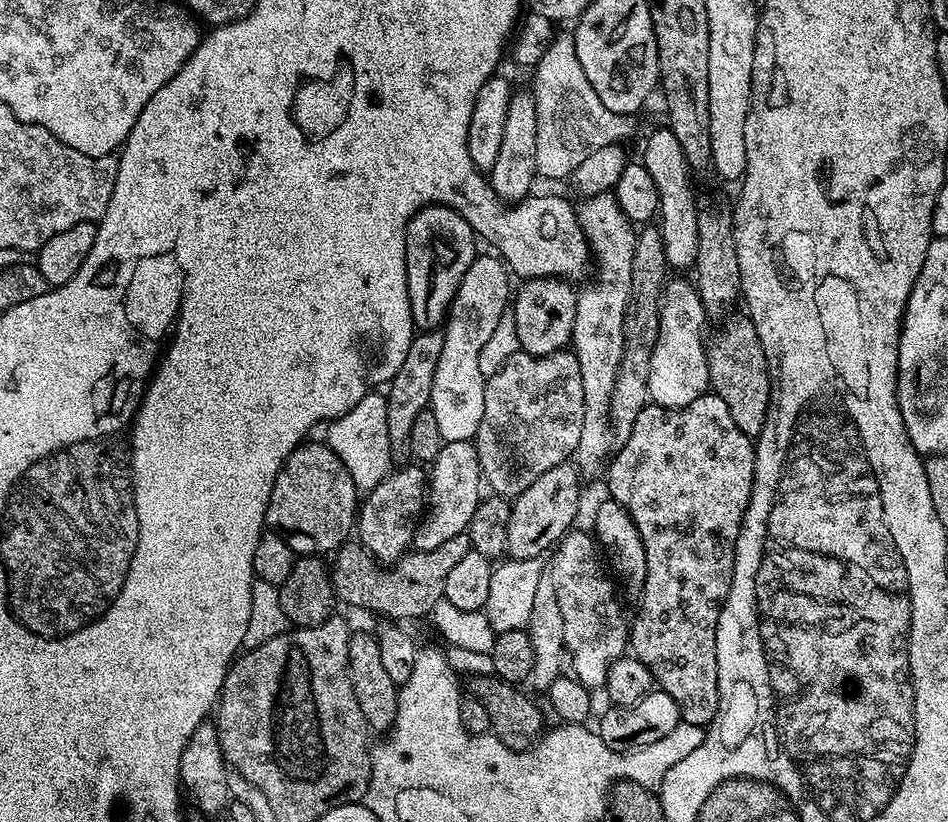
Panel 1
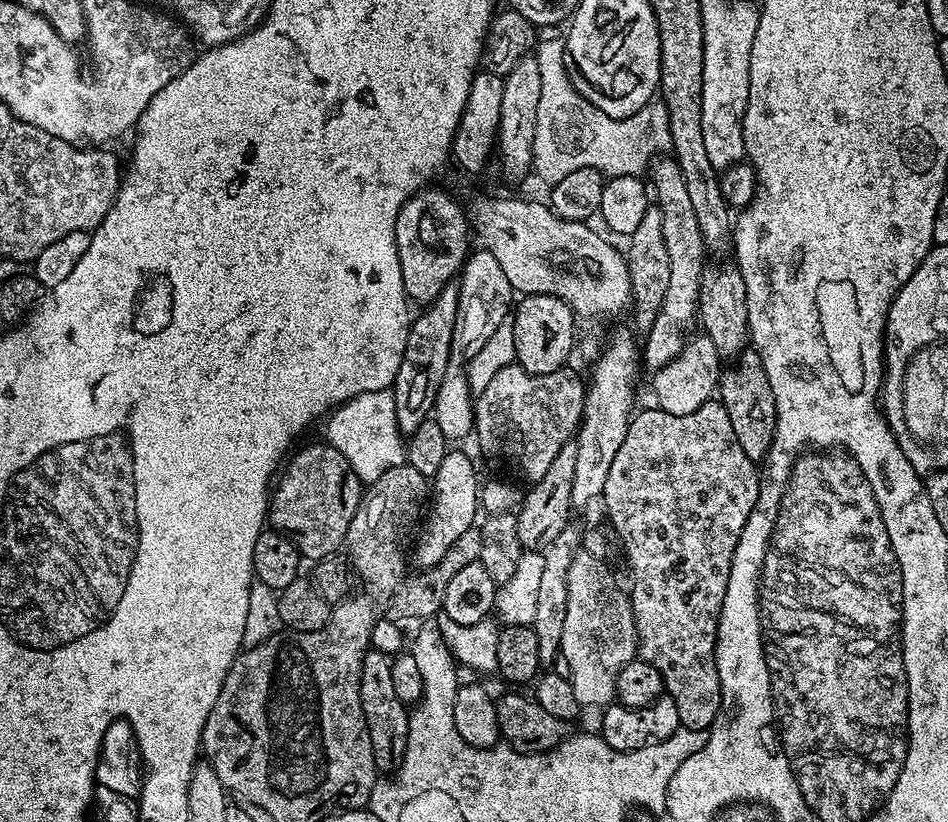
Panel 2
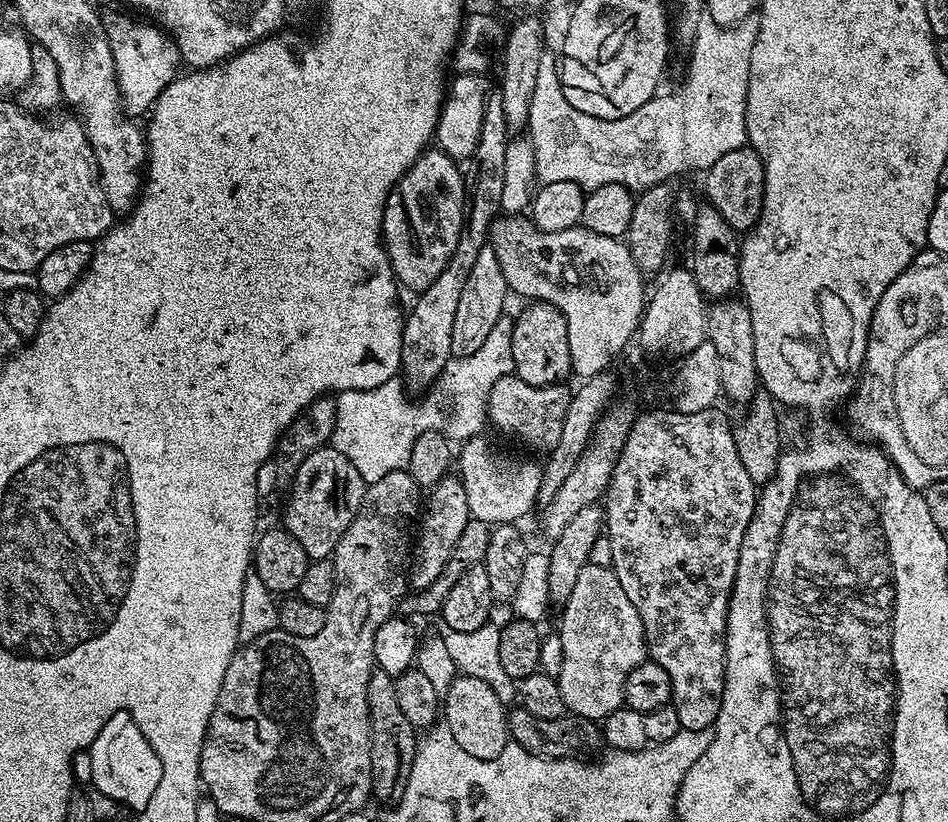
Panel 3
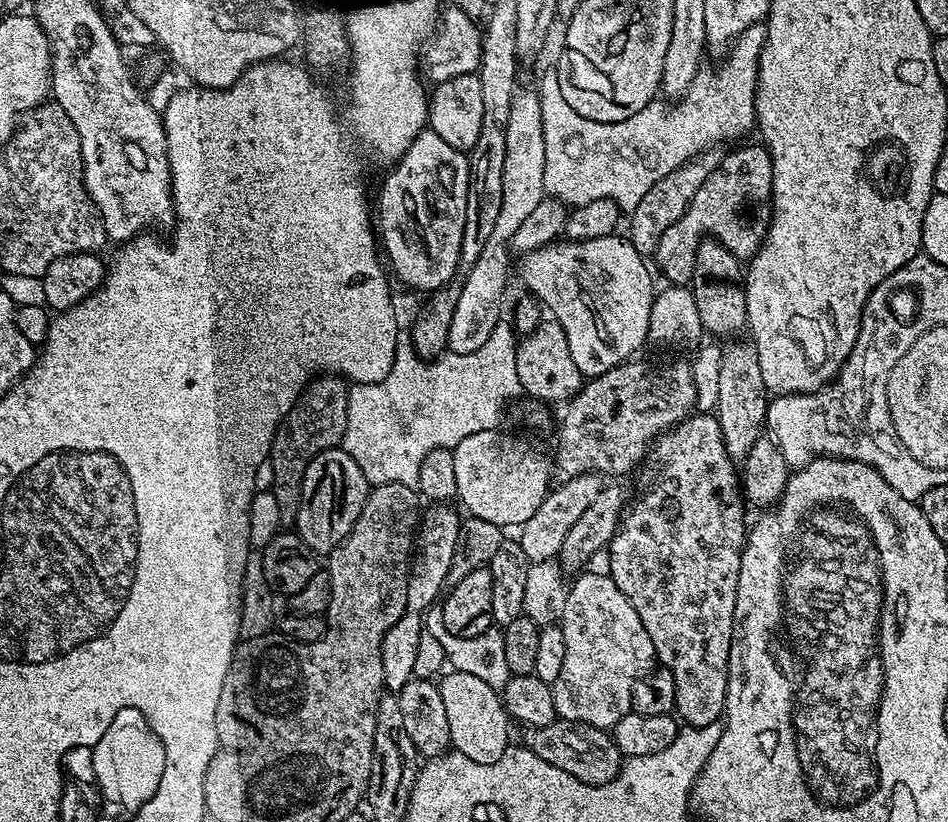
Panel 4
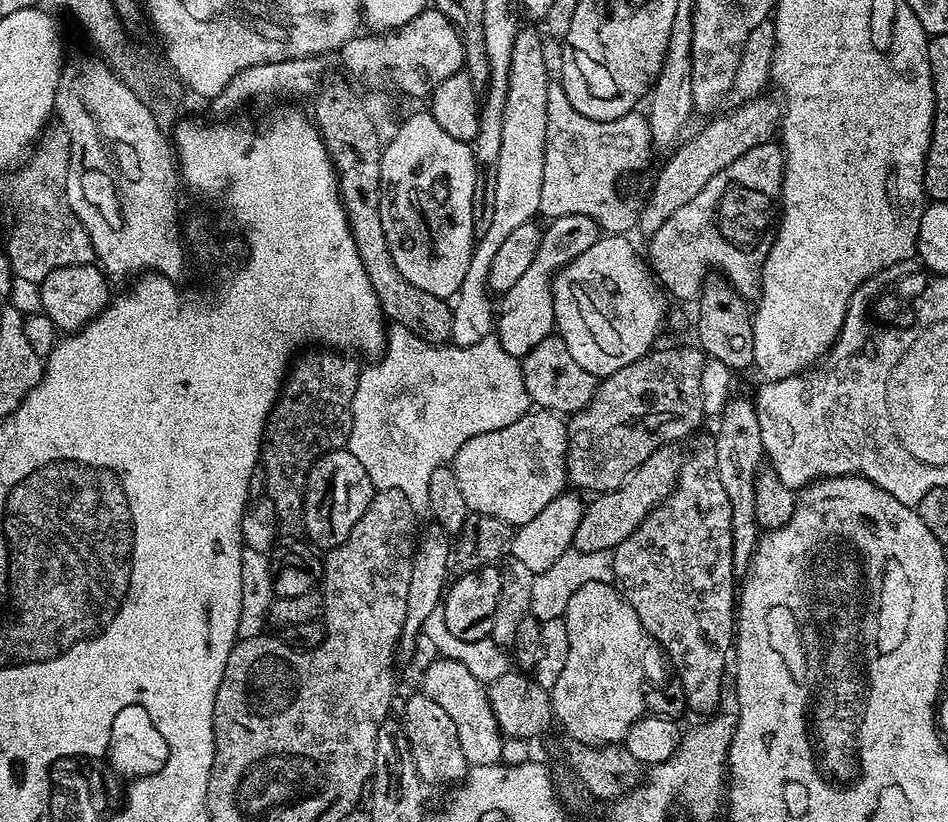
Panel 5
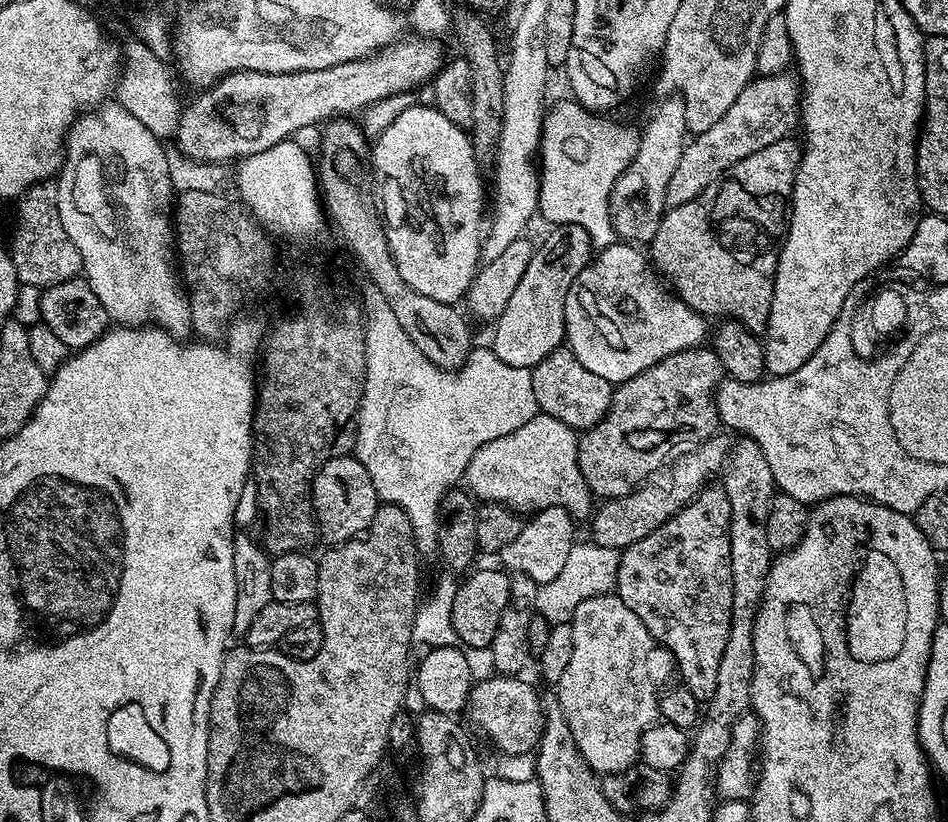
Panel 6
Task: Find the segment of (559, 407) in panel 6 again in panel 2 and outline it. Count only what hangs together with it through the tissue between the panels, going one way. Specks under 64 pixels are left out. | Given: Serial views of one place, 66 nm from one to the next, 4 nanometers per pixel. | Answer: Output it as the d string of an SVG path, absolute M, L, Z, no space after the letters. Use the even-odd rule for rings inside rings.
M550 294L524 296L521 301L521 304L519 301L515 305L511 313L514 322L516 363L522 366L522 370L535 376L557 372L569 363L568 355L574 352L576 327L578 327L576 315L572 313L571 306L565 300Z

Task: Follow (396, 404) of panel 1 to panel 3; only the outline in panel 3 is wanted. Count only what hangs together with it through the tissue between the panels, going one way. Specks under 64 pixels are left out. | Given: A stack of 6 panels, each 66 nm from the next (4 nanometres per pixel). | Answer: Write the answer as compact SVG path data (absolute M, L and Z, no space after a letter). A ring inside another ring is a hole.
M498 92L489 93L486 114L482 120L482 134L470 161L472 176L470 172L470 179L466 184L464 225L460 231L458 246L450 262L446 262L446 270L442 270L442 274L438 274L438 278L434 278L430 286L422 289L417 295L420 297L413 302L412 309L407 309L404 317L400 372L409 385L435 384L449 360L453 359L452 339L458 301L462 299L466 278L470 278L470 270L474 267L478 254L482 254L482 250L489 243L492 221L501 215L500 203L506 175L506 146L509 139L510 129L506 122L506 114L503 113L502 98Z

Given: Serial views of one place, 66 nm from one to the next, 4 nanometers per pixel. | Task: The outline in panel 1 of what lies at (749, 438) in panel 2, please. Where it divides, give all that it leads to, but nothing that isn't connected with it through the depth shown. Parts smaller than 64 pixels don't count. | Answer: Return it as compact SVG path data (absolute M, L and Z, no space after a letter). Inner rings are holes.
M744 314L735 316L723 321L724 332L718 333L707 345L708 382L715 396L726 402L738 430L755 438L766 422L768 403L772 401L772 378L768 374L766 354L754 330L754 322Z

